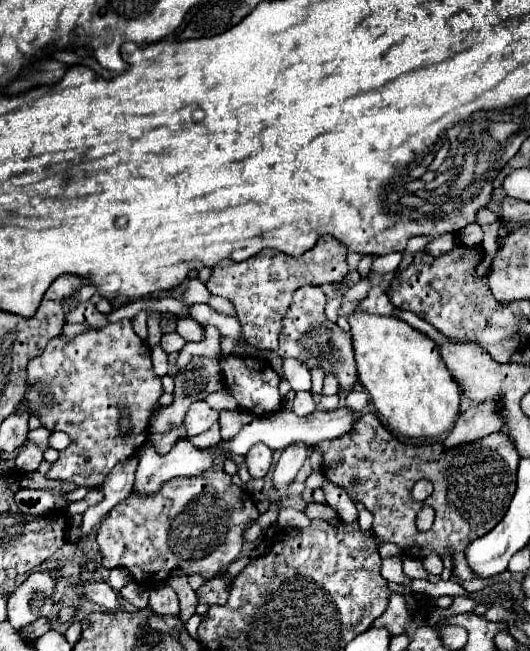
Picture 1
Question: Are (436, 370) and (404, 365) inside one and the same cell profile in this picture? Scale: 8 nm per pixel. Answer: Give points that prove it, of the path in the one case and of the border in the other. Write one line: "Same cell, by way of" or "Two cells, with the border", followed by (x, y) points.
Same cell, by way of (429, 363)

